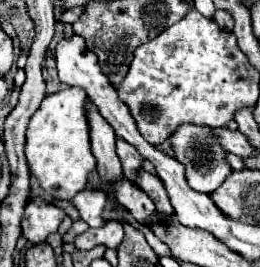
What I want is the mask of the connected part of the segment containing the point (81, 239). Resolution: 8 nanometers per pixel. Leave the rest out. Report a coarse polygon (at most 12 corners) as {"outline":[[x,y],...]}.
{"outline":[[108,221],[100,229],[78,235],[74,245],[88,251],[96,245],[116,249],[124,227]]}

